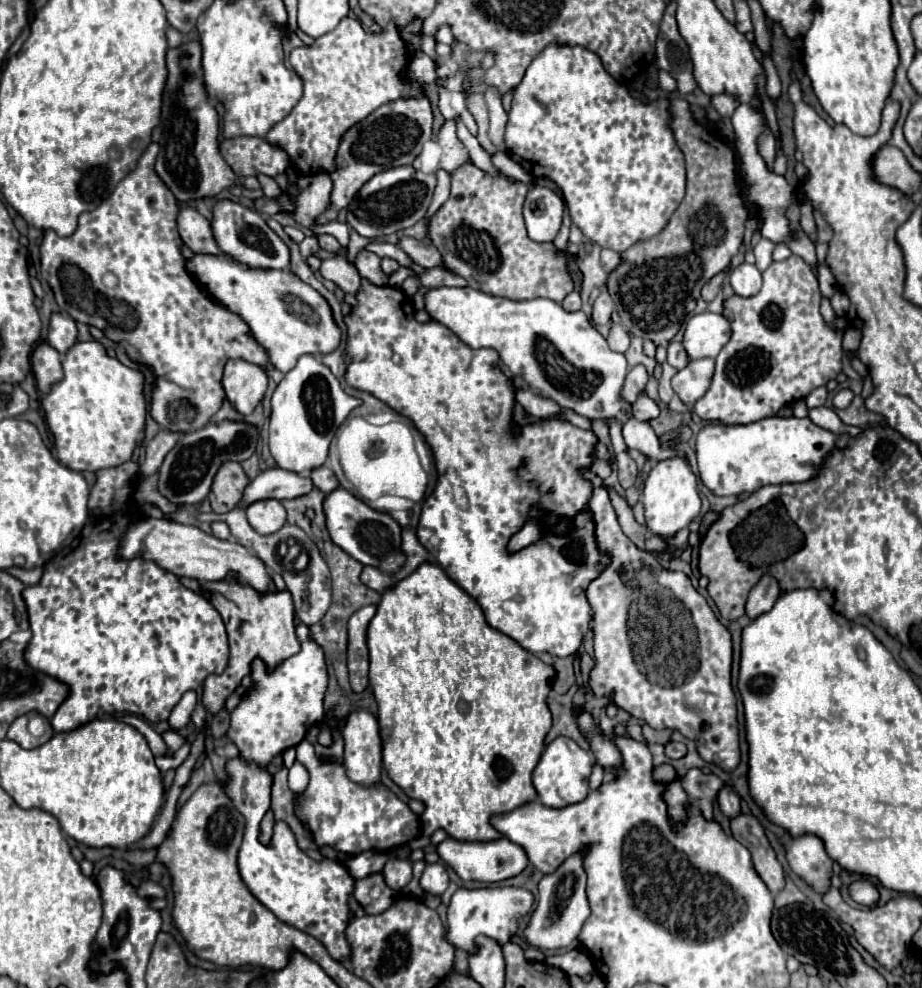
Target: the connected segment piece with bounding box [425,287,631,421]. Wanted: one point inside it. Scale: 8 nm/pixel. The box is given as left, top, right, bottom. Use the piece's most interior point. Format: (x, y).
(560, 353)

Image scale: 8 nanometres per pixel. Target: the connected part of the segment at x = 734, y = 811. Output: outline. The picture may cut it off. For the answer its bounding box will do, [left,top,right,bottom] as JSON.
[717,785,741,819]

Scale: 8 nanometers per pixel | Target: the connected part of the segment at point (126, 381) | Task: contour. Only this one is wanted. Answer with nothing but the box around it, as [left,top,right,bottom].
[41,341,147,471]

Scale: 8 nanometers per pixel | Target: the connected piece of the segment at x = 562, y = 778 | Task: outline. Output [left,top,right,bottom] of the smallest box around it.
[533,737,591,809]

